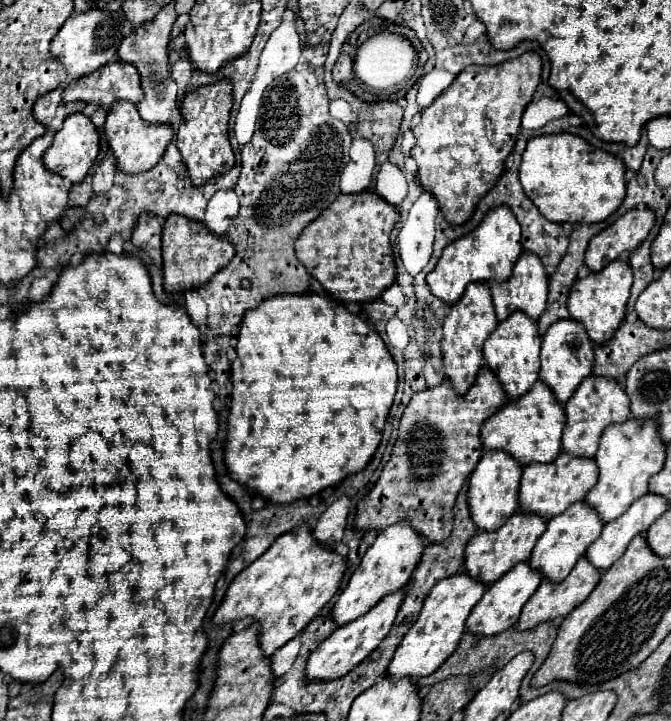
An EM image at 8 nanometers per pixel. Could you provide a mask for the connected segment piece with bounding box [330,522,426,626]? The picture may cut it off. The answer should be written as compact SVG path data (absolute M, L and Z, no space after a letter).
M398 522L398 524L392 524L386 530L382 530L378 534L376 542L366 550L358 568L352 572L346 588L334 602L334 606L330 610L330 618L338 626L344 626L344 624L356 620L358 616L366 614L370 608L374 608L384 596L402 590L404 584L408 582L408 578L412 576L412 570L416 568L416 564L424 552L424 546L426 546L424 538L406 522Z

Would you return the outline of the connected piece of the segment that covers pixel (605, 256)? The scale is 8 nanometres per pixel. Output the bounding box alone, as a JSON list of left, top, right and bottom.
[586,210,654,272]

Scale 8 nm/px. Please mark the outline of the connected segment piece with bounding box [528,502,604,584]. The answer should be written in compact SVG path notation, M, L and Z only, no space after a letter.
M576 502L572 506L568 506L568 510L556 518L550 518L546 522L546 530L544 534L540 536L540 540L536 542L534 550L532 550L532 556L528 560L528 566L536 572L540 572L540 576L544 580L550 580L550 582L562 582L570 570L574 568L574 564L578 562L578 558L586 552L586 548L600 536L604 524L602 520L598 518L596 510L592 510L588 504L584 502Z

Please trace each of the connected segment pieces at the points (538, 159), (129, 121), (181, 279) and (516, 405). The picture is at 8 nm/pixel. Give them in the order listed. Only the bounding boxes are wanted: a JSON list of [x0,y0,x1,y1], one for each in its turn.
[[520,134,626,224],[104,102,176,174],[162,214,236,290],[480,382,564,466]]

